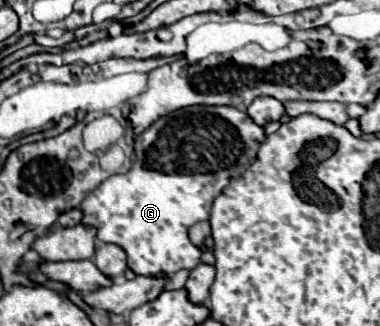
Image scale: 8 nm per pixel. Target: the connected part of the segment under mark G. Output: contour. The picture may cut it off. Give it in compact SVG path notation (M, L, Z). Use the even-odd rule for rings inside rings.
M193 105L173 111L157 119L135 139L135 161L125 175L111 175L83 199L81 223L95 227L99 241L123 247L129 269L135 275L173 275L179 269L193 269L201 263L201 251L189 241L189 227L209 219L213 199L231 183L231 179L245 173L265 139L265 129L253 123L245 111L235 107Z

